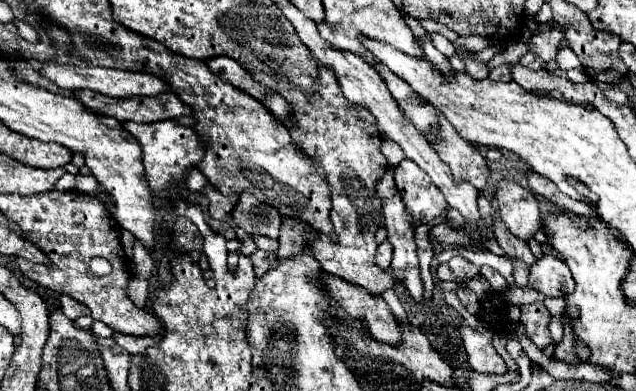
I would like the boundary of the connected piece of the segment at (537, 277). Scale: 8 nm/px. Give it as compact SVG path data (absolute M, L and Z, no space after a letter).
M555 255L537 259L529 273L529 287L545 297L567 297L575 289L569 267Z

